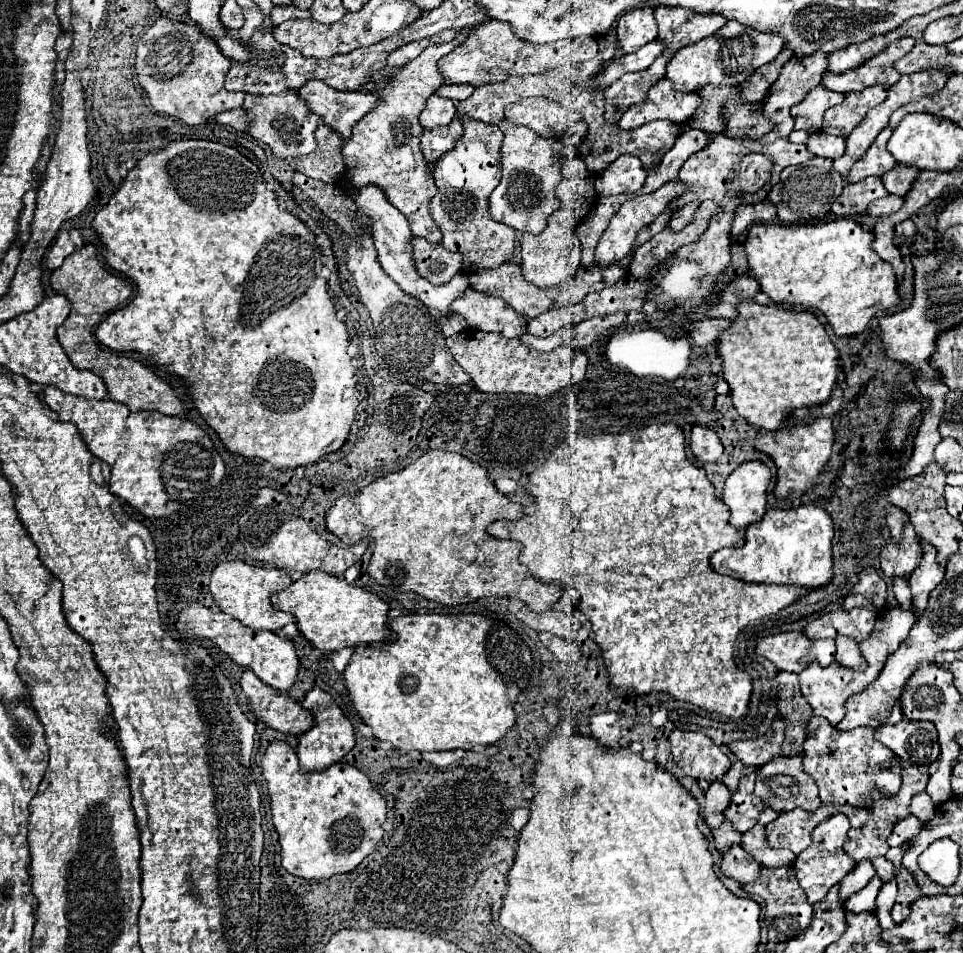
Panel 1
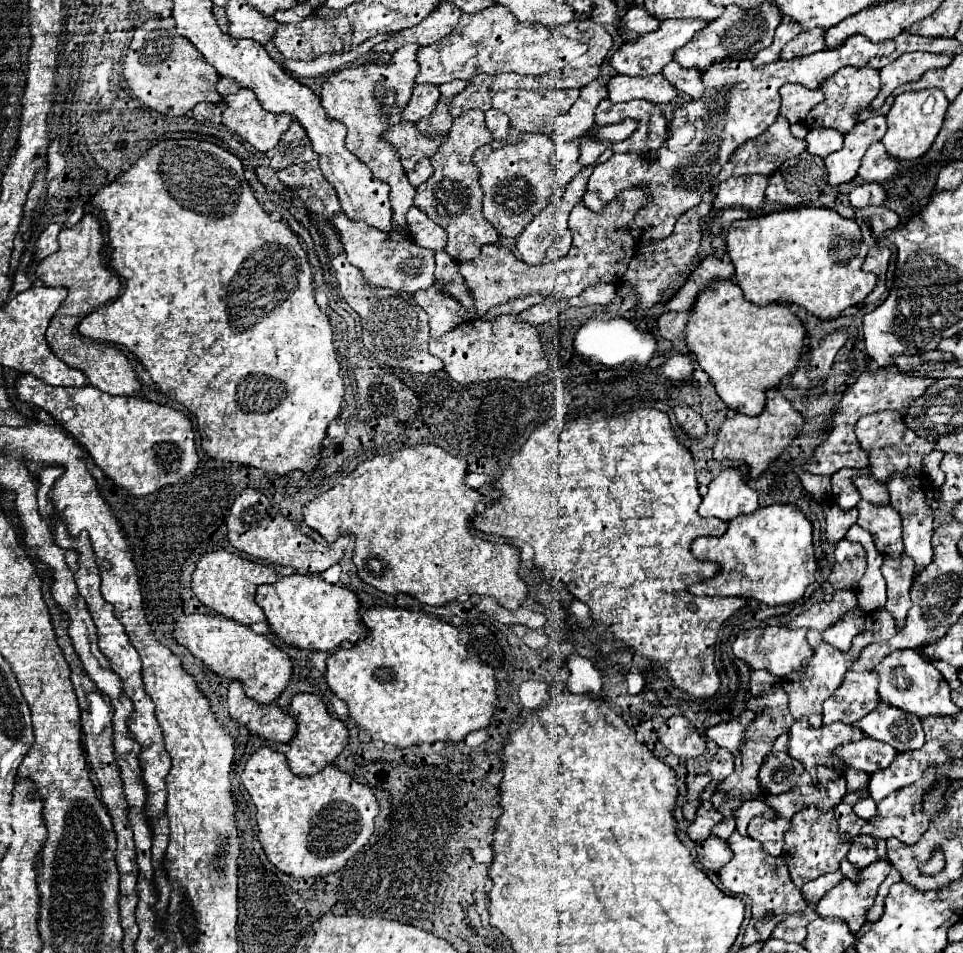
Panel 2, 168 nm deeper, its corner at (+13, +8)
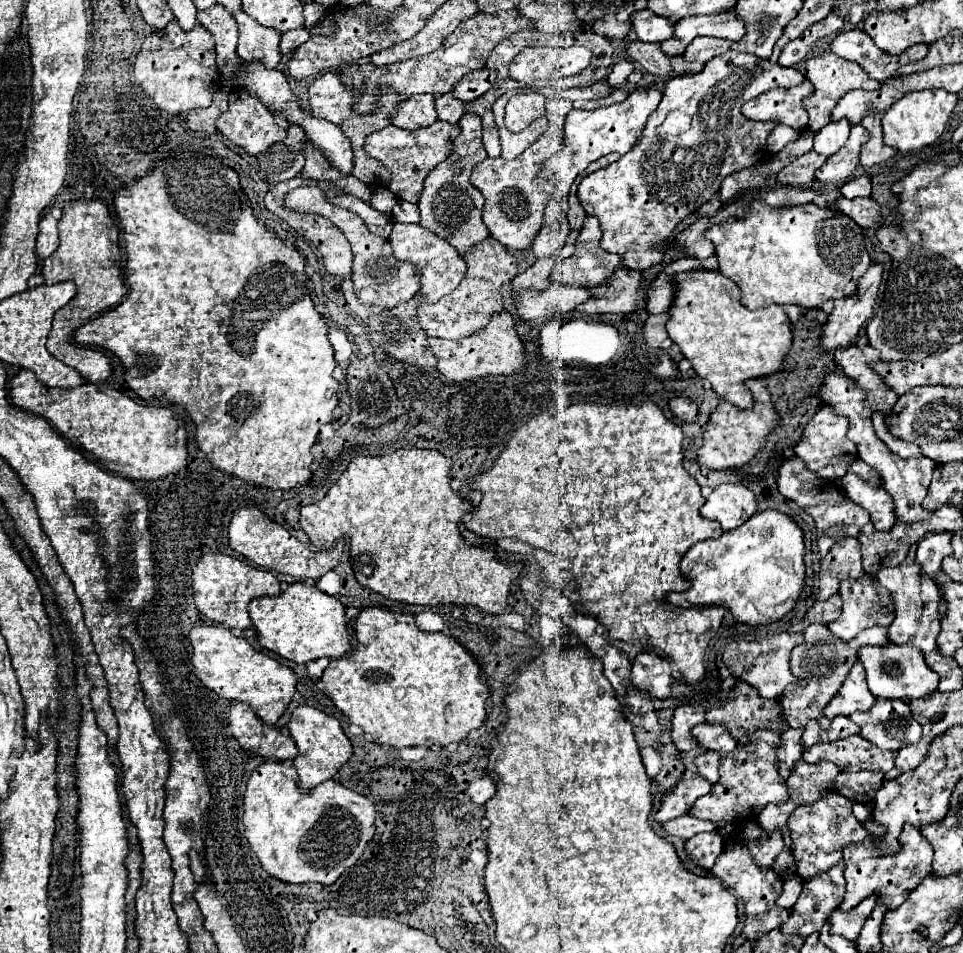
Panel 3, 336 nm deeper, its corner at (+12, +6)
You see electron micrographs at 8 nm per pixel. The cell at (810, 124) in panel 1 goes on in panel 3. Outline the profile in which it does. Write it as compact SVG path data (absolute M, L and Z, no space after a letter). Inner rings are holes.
M805 80L793 88L775 88L743 104L741 112L751 120L777 120L779 124L805 130L807 110L803 108L803 98L809 96L813 84Z

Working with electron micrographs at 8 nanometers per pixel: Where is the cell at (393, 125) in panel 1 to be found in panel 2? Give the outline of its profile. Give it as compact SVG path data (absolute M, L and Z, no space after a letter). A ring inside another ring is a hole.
M406 44L396 54L392 54L390 64L386 66L362 64L362 66L342 68L324 80L320 90L320 104L326 110L326 116L342 122L348 128L348 136L346 136L348 150L360 162L364 162L376 174L378 180L384 180L390 186L390 202L394 212L392 220L398 224L406 224L404 216L408 206L414 204L416 188L410 186L402 170L402 164L398 162L396 150L388 142L382 142L380 134L384 128L390 128L392 124L400 122L402 110L406 108L412 96L414 78L418 74L416 52L418 52L418 46Z

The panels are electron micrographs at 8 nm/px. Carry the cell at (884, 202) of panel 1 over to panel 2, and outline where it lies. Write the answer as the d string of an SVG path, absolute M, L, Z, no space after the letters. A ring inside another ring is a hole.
M864 182L850 190L850 204L854 208L866 208L866 206L880 206L886 198L886 192L876 182Z

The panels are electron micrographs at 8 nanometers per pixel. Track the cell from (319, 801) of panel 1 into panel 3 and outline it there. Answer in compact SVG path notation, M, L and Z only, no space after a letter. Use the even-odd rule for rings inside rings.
M267 760L253 770L245 788L243 812L245 838L263 870L291 884L333 884L359 860L375 834L375 804L369 798L335 780L305 790L297 784L291 762Z

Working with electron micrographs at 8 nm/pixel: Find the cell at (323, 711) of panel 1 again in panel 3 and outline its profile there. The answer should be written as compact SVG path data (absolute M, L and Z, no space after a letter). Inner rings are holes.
M297 706L293 710L291 720L289 720L289 734L299 748L299 754L293 760L293 766L297 768L299 782L303 788L315 788L317 784L333 778L353 752L351 742L345 736L339 720L321 710L315 710L311 706Z

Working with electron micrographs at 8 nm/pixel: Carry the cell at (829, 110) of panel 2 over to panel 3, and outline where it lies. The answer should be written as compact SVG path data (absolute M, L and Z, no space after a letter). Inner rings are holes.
M823 54L817 58L807 60L807 78L815 86L815 92L805 98L805 110L809 112L809 130L819 132L823 126L831 122L831 110L835 104L851 90L877 90L881 82L869 78L863 68L855 62L847 62L845 58L839 58L837 54Z

